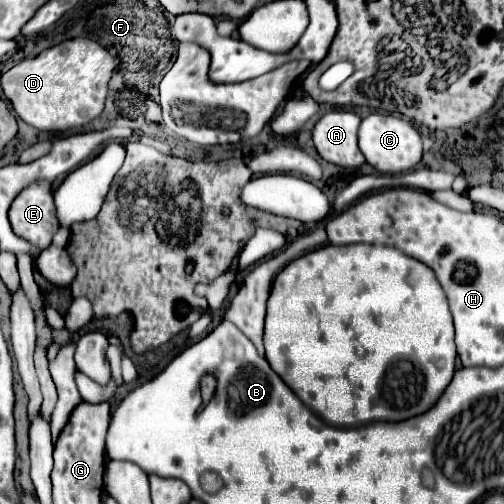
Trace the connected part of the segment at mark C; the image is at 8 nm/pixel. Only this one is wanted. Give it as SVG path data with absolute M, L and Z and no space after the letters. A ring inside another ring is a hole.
M369 114L359 126L359 148L365 160L383 174L399 174L415 168L423 154L423 142L417 128L397 114Z

